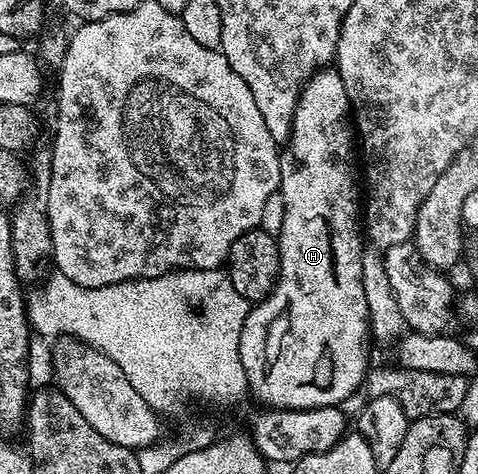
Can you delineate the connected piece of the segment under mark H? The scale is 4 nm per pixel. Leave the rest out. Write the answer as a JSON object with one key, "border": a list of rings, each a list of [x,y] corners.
{"border":[[[337,70],[315,72],[308,83],[302,87],[298,105],[294,111],[294,121],[290,123],[290,139],[285,145],[282,157],[282,182],[280,191],[284,198],[284,226],[278,233],[278,253],[280,254],[280,272],[278,282],[263,300],[251,307],[242,327],[242,365],[246,371],[246,383],[249,395],[255,396],[267,409],[274,410],[279,406],[292,410],[308,410],[309,408],[332,408],[341,405],[357,388],[363,387],[368,375],[370,360],[370,301],[364,298],[364,282],[362,281],[362,253],[364,251],[364,204],[360,199],[360,168],[354,165],[356,160],[356,128],[352,123],[352,109],[348,90],[344,90],[344,82],[340,82]]]}

